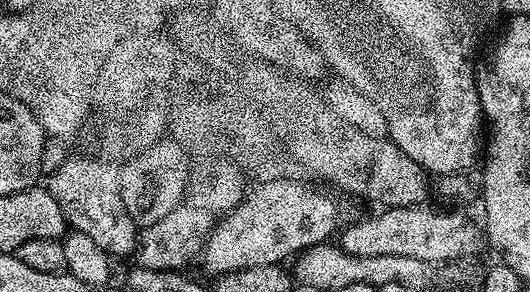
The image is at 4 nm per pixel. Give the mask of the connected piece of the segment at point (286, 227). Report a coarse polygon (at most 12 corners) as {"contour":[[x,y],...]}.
{"contour":[[256,183],[213,226],[209,276],[283,264],[329,242],[335,197]]}

